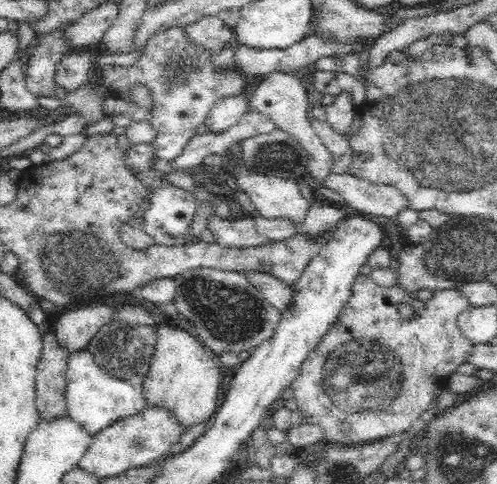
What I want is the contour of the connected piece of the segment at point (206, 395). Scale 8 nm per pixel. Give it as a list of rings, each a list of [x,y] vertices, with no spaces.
[[[161,320],[153,325],[153,337],[153,355],[141,379],[146,405],[171,409],[184,429],[212,417],[218,408],[217,393],[221,383],[215,353],[187,331]]]

